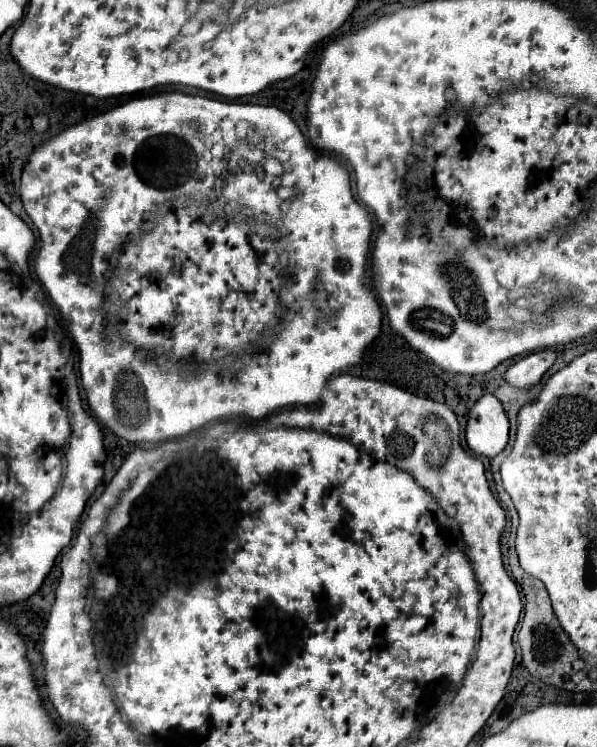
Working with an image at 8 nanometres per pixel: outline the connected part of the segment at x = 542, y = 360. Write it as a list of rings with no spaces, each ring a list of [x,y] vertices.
[[[544,349],[544,351],[534,351],[526,357],[522,357],[520,361],[516,361],[508,371],[506,371],[506,383],[522,389],[522,387],[530,387],[536,385],[542,375],[554,365],[556,361],[556,351],[552,349]]]

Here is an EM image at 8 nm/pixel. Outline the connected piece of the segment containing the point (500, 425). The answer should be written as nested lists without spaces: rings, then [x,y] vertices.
[[[494,395],[480,397],[468,415],[466,425],[468,449],[476,455],[496,457],[508,443],[508,417]]]

